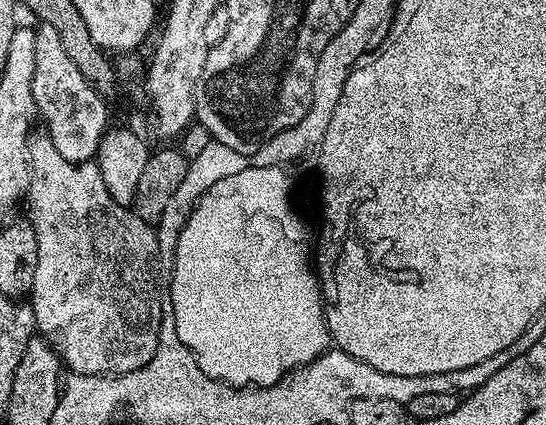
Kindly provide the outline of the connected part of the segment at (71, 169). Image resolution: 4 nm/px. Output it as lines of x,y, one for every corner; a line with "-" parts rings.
47,134
34,135
29,149
31,186
27,216
39,242
39,266
35,266
31,293
36,331
60,353
64,367
82,378
112,378
147,366
159,346
161,333
162,293
157,292
154,225
139,218
132,207
119,206
119,202
107,194
97,163
72,164

